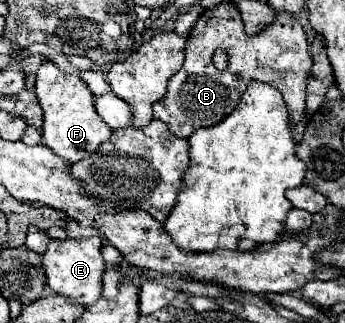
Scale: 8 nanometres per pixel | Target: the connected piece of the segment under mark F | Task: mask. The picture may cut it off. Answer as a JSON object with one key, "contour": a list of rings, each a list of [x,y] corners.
{"contour":[[[45,62],[37,70],[35,94],[43,112],[43,140],[63,160],[77,162],[91,156],[103,140],[109,140],[111,128],[97,116],[93,94],[81,78],[59,70],[53,62]]]}

